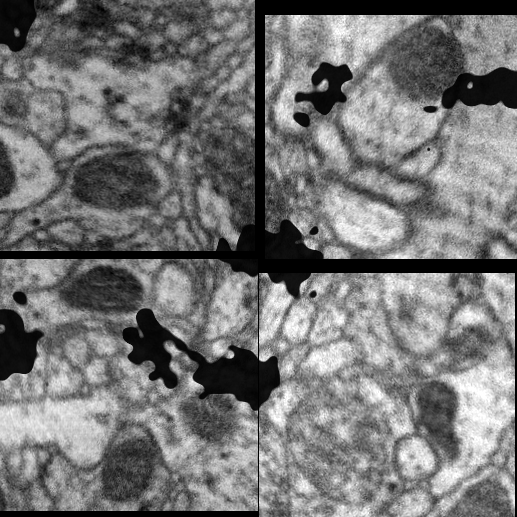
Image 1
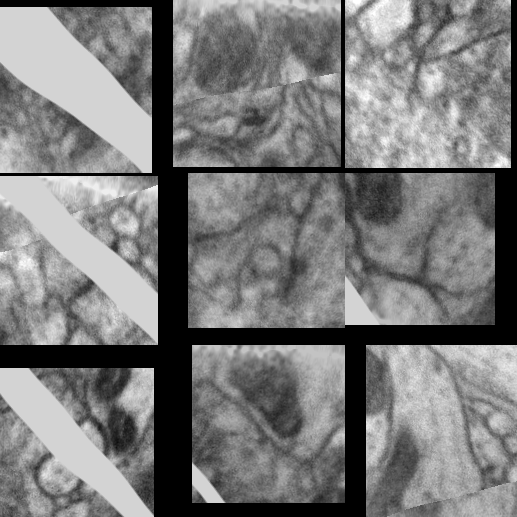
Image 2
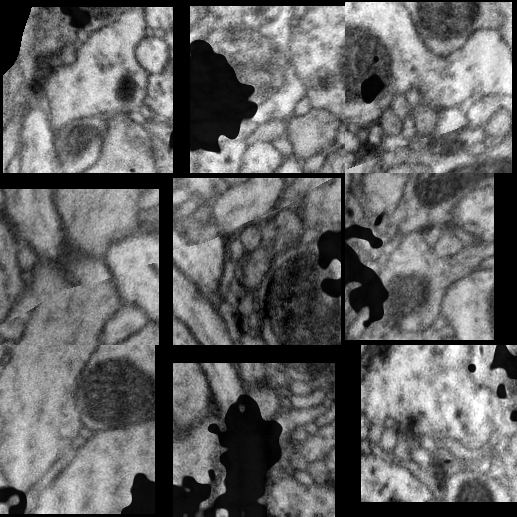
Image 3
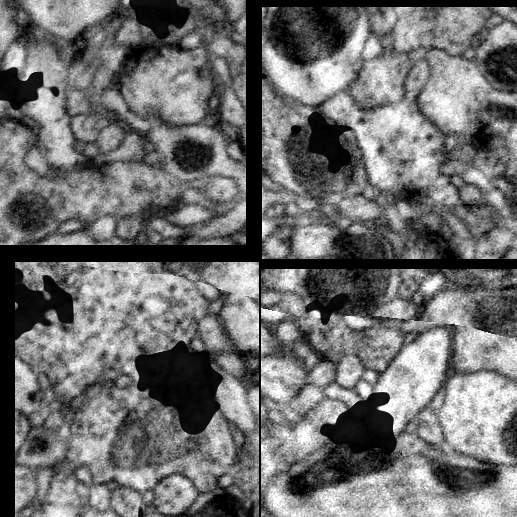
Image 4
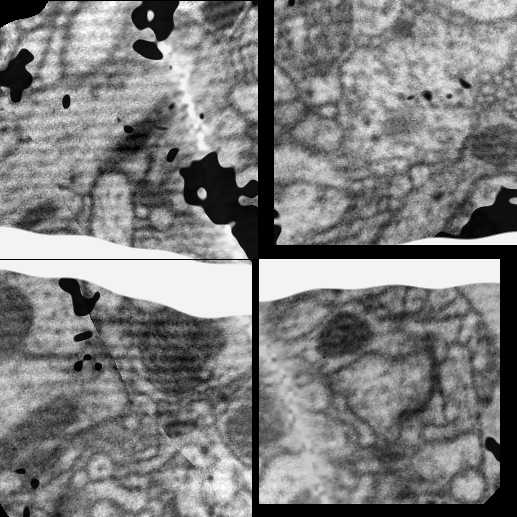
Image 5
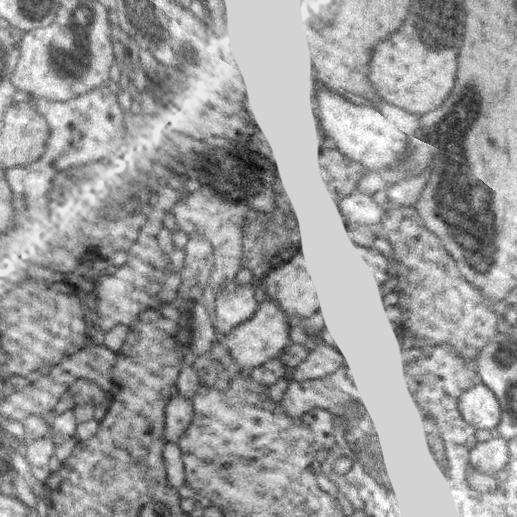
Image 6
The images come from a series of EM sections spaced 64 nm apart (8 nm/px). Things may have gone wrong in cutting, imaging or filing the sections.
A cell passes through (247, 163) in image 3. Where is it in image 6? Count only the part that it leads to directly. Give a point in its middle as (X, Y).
(300, 287)

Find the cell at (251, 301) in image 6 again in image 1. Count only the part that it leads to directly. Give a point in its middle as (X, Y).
(229, 311)

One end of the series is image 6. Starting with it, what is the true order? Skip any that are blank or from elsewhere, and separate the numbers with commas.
6, 2, 4, 5, 1, 3

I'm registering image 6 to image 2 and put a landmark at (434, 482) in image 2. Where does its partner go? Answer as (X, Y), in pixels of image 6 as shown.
(498, 131)

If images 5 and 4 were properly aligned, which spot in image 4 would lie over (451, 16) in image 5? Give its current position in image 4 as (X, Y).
(44, 382)

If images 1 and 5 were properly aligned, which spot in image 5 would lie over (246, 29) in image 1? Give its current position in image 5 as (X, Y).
(95, 458)

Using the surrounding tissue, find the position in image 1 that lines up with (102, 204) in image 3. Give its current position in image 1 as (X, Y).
(425, 278)

